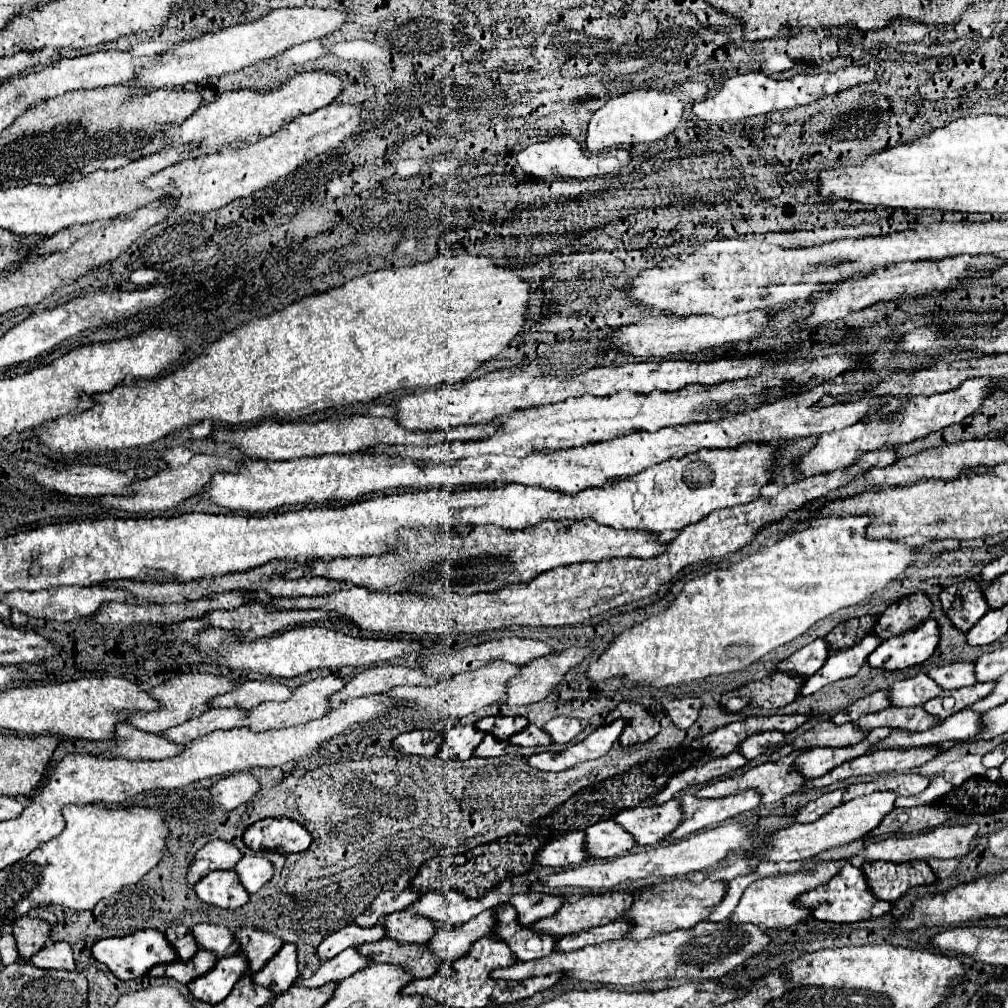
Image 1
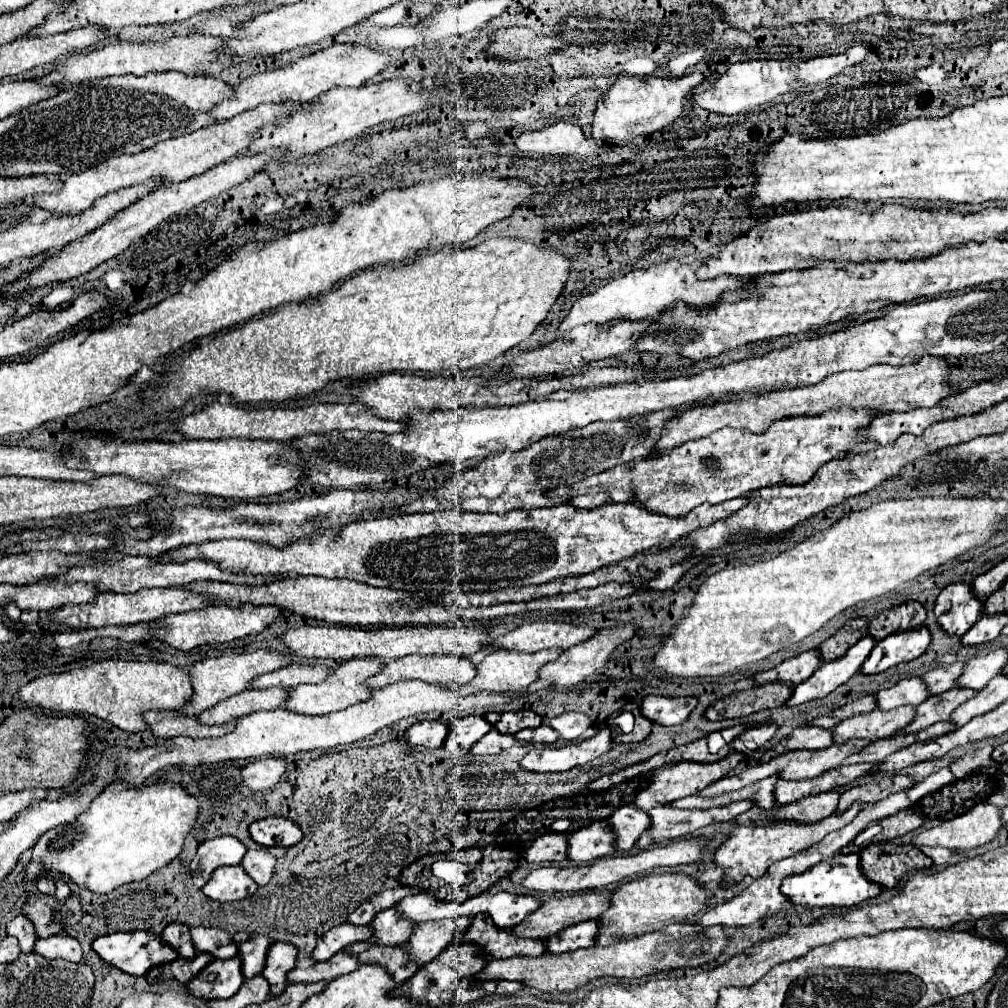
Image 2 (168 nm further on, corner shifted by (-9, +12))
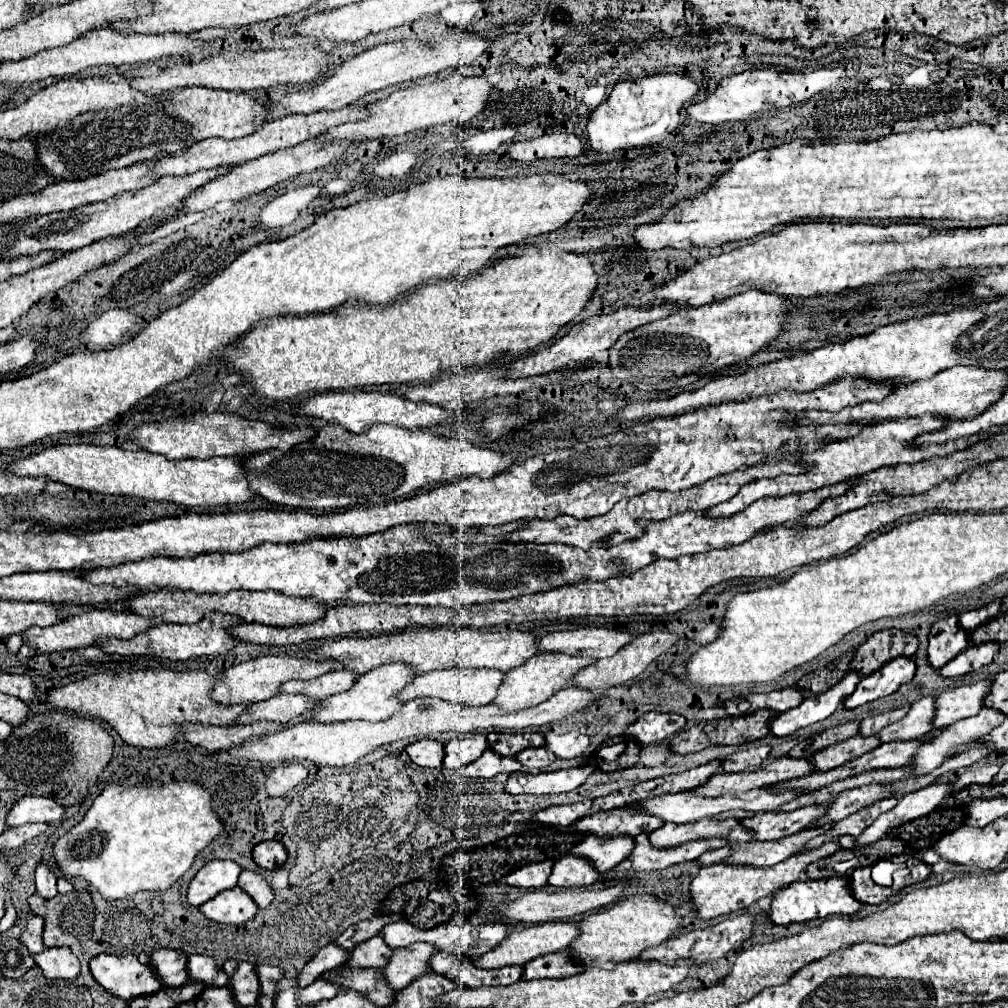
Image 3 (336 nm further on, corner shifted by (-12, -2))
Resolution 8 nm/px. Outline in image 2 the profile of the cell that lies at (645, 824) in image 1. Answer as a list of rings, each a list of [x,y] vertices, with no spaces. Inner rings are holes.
[[[622,806],[606,822],[616,834],[616,852],[628,852],[638,842],[640,834],[648,830],[650,818],[636,806]]]

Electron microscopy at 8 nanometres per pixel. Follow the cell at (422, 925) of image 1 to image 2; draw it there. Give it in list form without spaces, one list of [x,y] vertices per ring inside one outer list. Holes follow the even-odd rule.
[[[388,908],[376,914],[370,928],[374,932],[372,942],[384,946],[400,946],[408,942],[414,924],[406,922],[406,918],[400,918],[400,914],[394,908]]]

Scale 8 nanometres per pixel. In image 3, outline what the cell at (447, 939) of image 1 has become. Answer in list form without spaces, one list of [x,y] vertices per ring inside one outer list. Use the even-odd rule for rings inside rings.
[[[415,942],[407,948],[397,948],[383,972],[387,982],[395,990],[405,988],[407,984],[411,984],[411,980],[415,980],[431,970],[429,960],[435,952],[437,952],[435,946],[427,944],[427,942]]]

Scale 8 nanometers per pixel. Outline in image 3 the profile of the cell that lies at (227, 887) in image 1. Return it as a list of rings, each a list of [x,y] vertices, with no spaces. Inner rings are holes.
[[[239,886],[231,890],[223,890],[215,900],[209,900],[207,904],[201,904],[199,910],[215,922],[221,924],[241,924],[255,916],[257,906],[253,904],[251,896],[247,892],[241,892]]]

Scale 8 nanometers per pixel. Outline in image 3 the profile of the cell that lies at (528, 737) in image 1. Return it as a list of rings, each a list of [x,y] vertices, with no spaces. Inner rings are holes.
[[[539,746],[539,748],[527,748],[527,750],[523,750],[523,752],[519,752],[517,754],[517,760],[523,764],[523,766],[527,766],[527,768],[545,768],[545,766],[549,766],[549,764],[553,764],[555,762],[555,754],[549,750],[549,748],[545,748],[545,746]]]

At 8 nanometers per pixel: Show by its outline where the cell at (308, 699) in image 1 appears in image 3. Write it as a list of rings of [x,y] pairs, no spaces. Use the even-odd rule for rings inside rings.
[[[399,662],[377,666],[377,668],[369,670],[367,674],[361,674],[355,680],[355,684],[351,686],[351,690],[341,692],[341,694],[333,694],[333,696],[317,702],[311,720],[323,722],[323,724],[345,722],[345,720],[371,720],[371,722],[387,720],[389,716],[393,716],[401,708],[401,702],[397,700],[397,692],[411,680],[413,674],[415,672],[411,672],[411,668],[407,668],[405,664],[399,664]]]

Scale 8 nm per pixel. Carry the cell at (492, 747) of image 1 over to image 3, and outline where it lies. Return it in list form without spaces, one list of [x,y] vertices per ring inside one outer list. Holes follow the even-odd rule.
[[[487,750],[483,752],[483,756],[475,762],[471,762],[469,766],[465,766],[461,770],[463,776],[469,776],[469,778],[493,778],[497,776],[499,772],[519,772],[523,768],[523,764],[513,758],[513,756],[499,756],[497,752],[493,750]]]

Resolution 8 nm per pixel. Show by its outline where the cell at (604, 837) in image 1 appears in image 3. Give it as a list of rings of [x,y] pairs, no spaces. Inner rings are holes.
[[[565,856],[555,862],[553,872],[549,876],[549,884],[557,888],[571,888],[571,886],[589,886],[599,880],[599,872],[595,866],[583,856]]]

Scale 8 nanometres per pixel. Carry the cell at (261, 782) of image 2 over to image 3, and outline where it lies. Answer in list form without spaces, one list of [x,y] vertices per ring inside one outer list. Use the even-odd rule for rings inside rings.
[[[285,764],[273,768],[265,778],[265,790],[267,796],[277,798],[285,796],[289,790],[293,790],[297,784],[301,784],[307,778],[307,768],[301,764]]]

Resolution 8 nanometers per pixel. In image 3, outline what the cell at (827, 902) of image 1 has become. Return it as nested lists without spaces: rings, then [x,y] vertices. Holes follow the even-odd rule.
[[[833,876],[833,878],[821,878],[821,880],[807,880],[807,882],[793,882],[779,890],[773,896],[771,902],[771,922],[773,924],[793,924],[793,922],[807,922],[815,918],[827,918],[827,916],[855,916],[863,904],[853,896],[849,878],[845,876]]]

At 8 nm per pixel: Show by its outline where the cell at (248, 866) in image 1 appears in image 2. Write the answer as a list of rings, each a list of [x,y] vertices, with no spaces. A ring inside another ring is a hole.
[[[248,850],[240,862],[240,866],[246,870],[246,874],[258,884],[266,886],[274,874],[276,858],[268,850]]]

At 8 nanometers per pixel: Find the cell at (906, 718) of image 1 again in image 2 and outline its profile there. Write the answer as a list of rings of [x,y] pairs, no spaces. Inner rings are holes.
[[[900,706],[894,710],[872,710],[868,714],[852,716],[840,722],[840,726],[832,728],[832,740],[834,744],[844,744],[852,738],[862,738],[862,740],[880,740],[880,738],[890,738],[898,730],[902,730],[914,716],[912,706]]]

